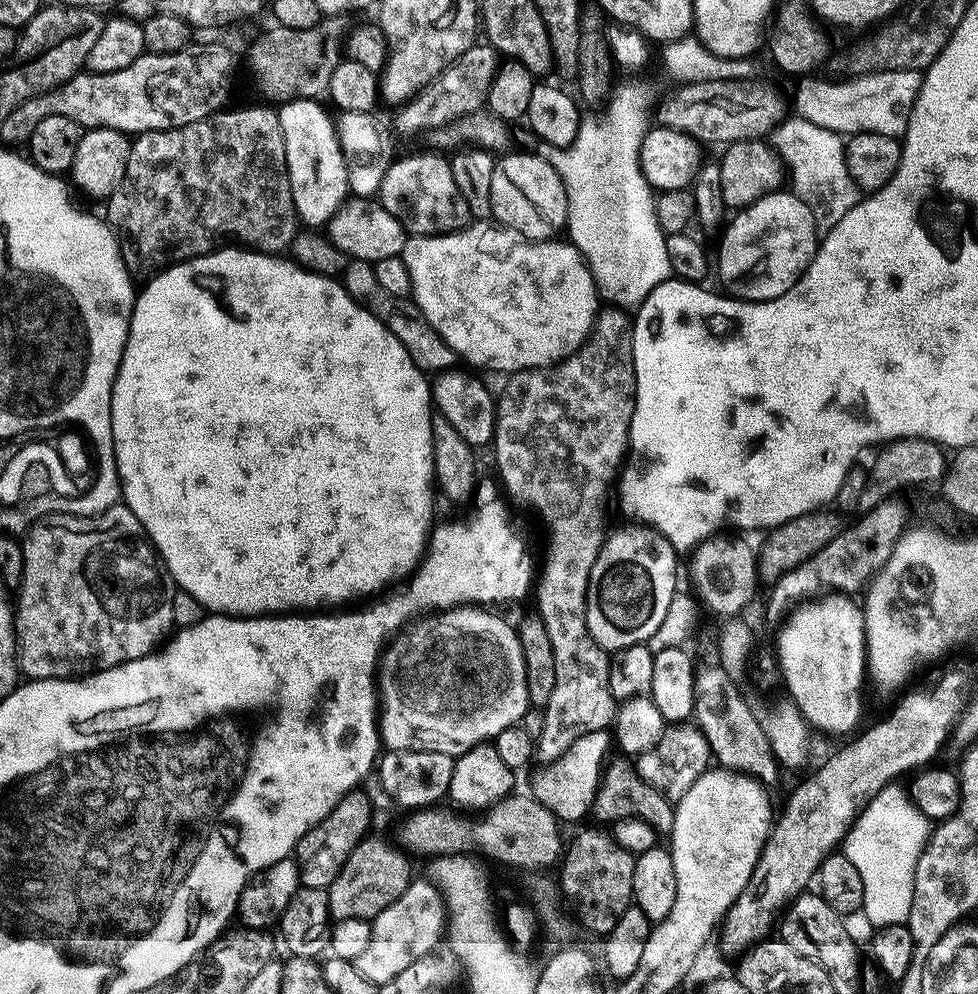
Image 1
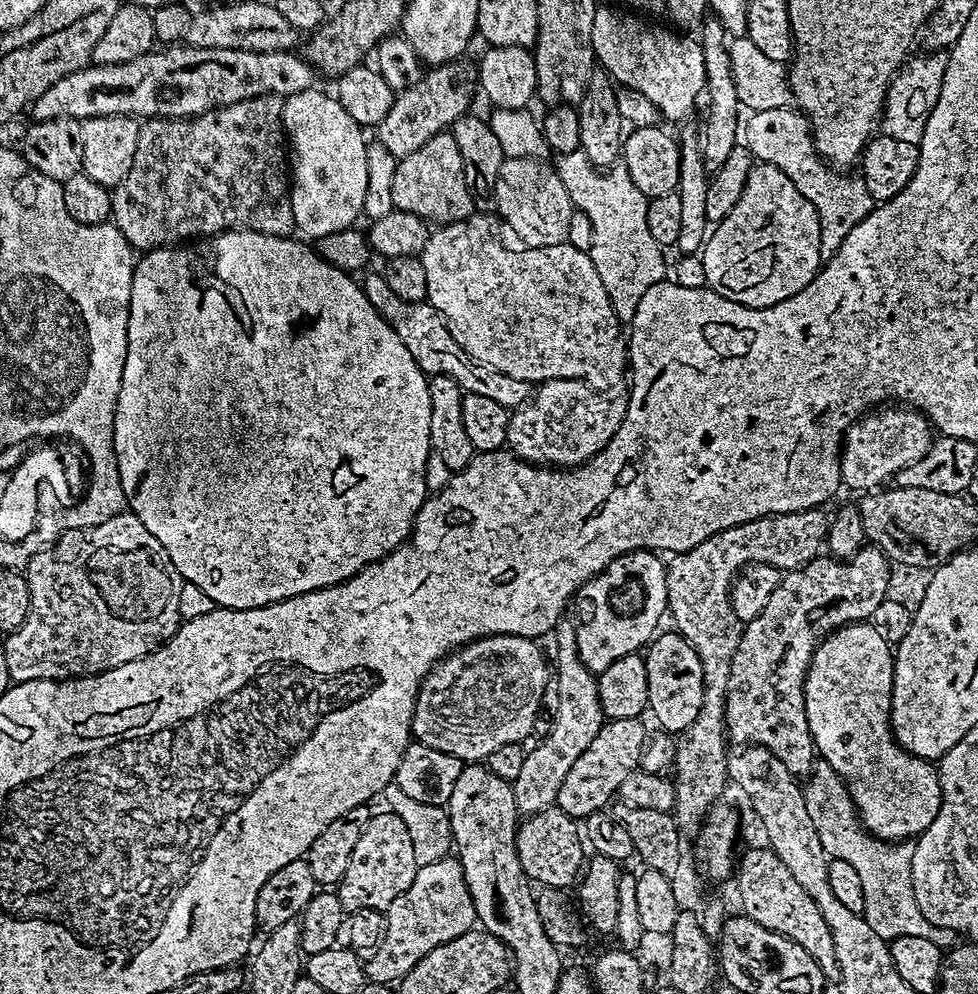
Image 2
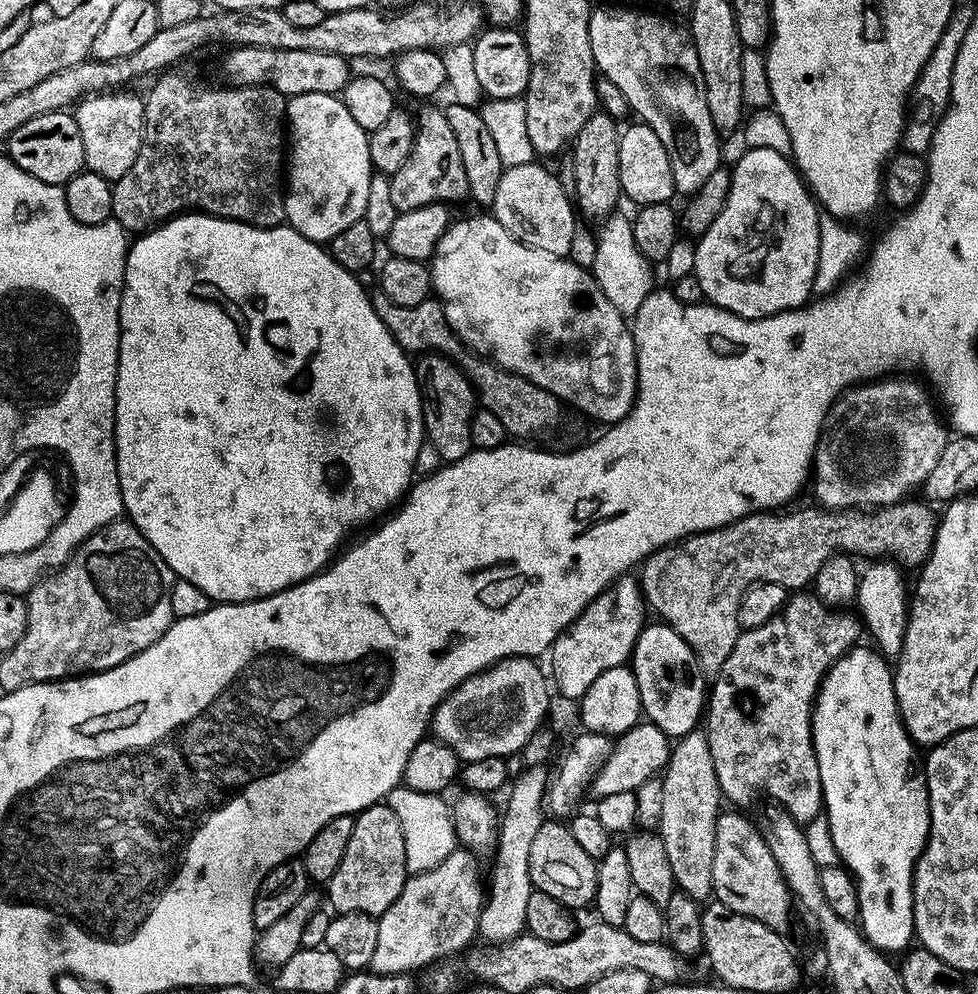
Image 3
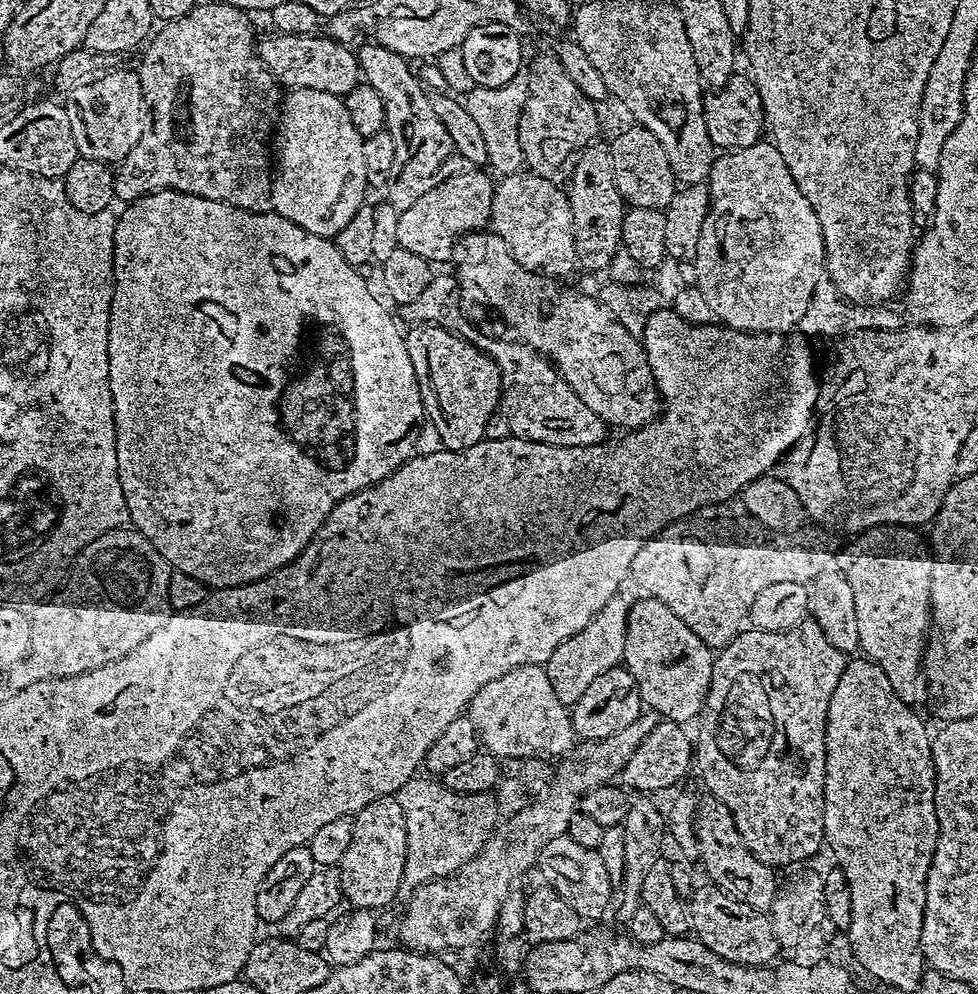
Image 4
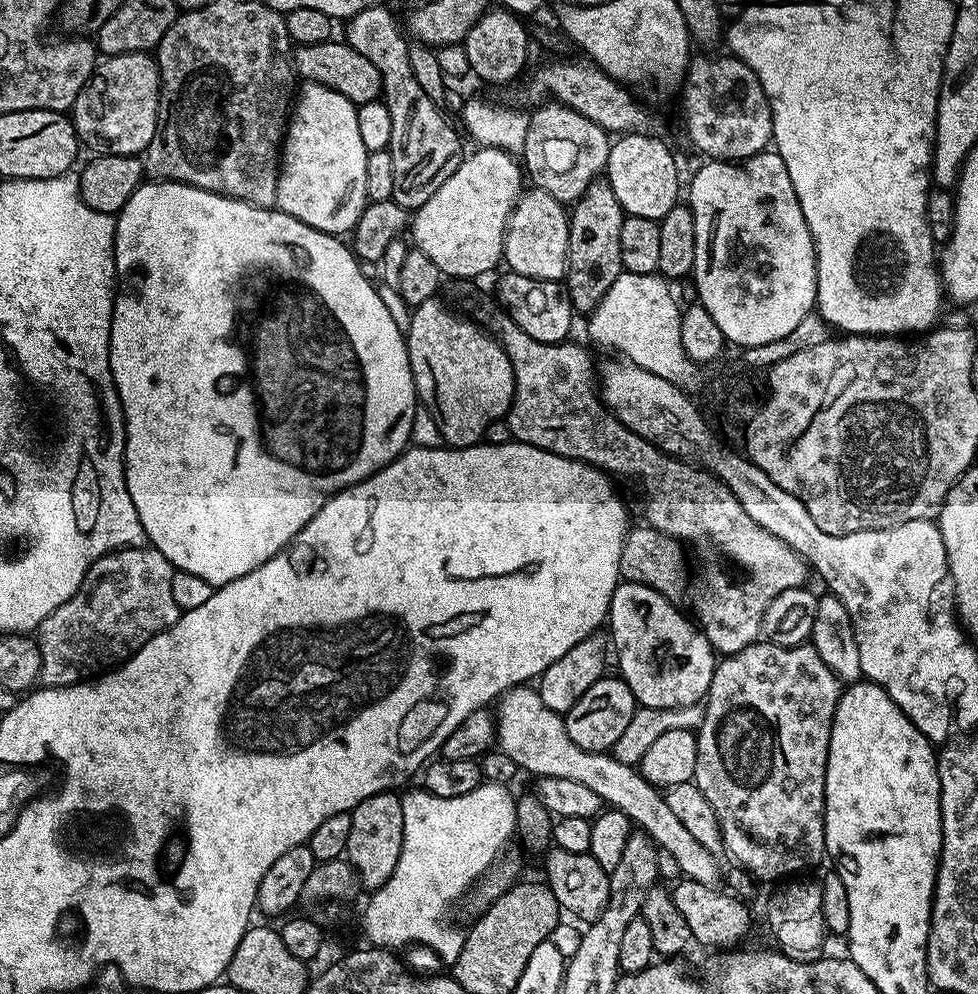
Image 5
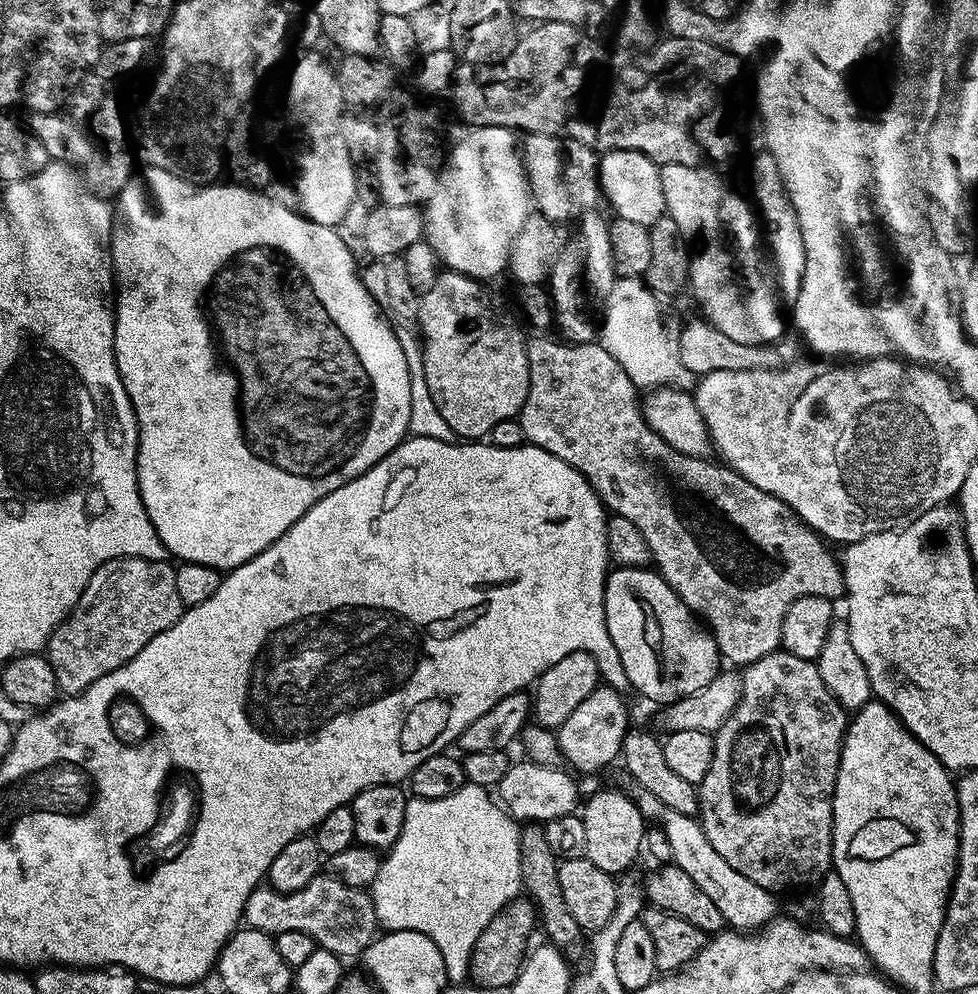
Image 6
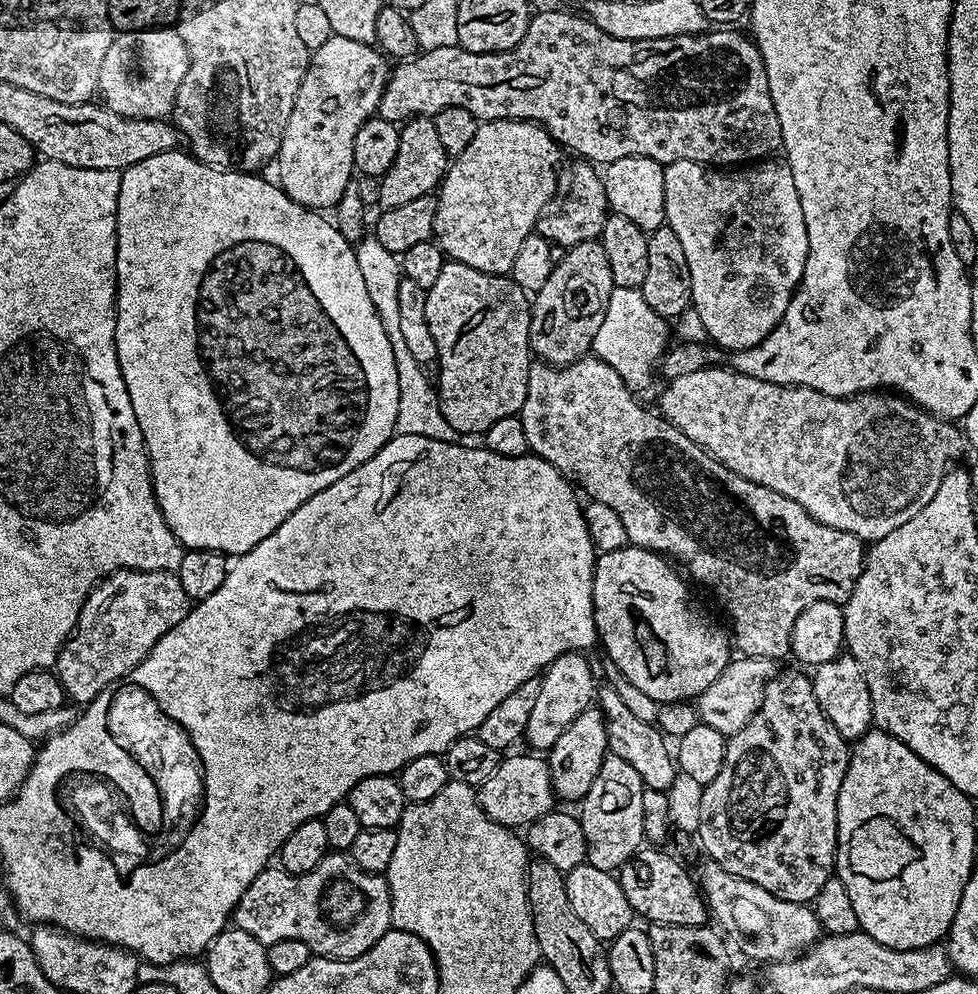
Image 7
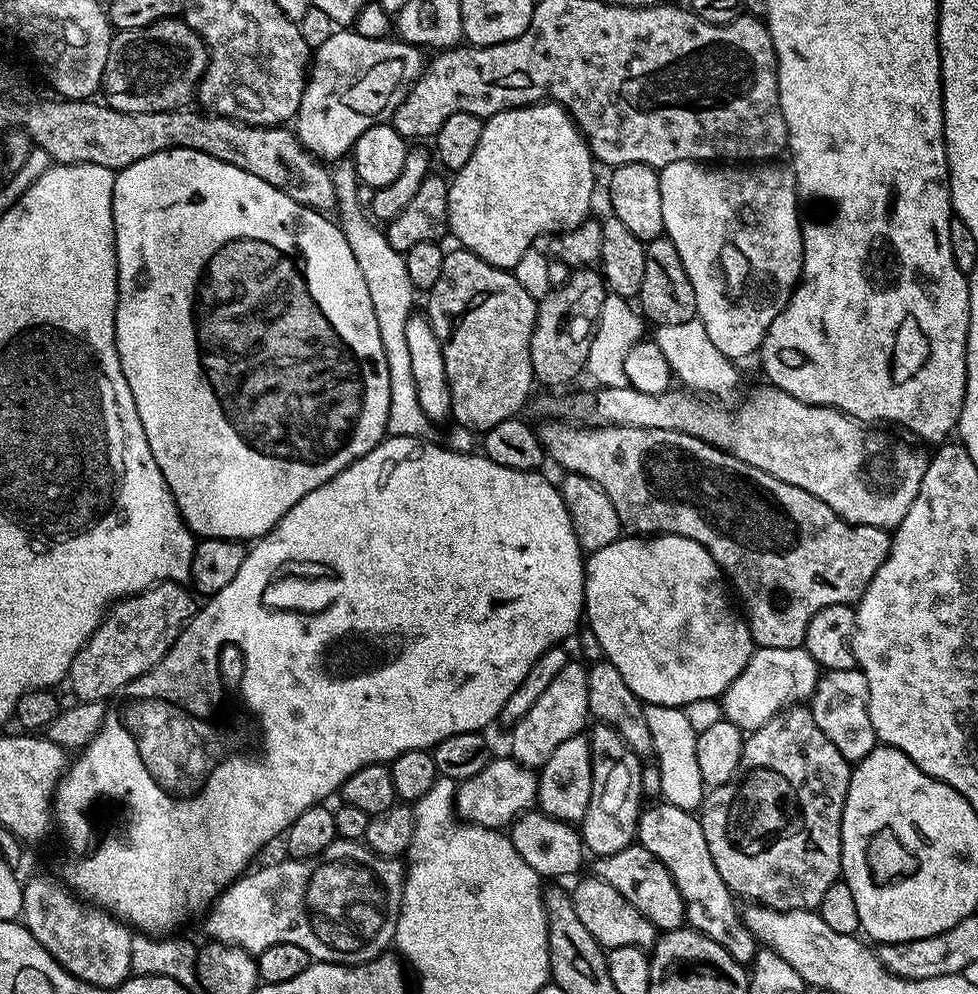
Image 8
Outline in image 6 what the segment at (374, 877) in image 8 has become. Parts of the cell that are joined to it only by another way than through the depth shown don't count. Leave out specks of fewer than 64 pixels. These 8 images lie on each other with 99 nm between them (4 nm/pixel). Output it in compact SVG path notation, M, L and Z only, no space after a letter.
M321 874L310 881L302 890L297 892L277 892L271 886L255 888L244 907L243 923L250 928L257 928L269 934L282 930L302 930L302 934L310 934L319 947L333 952L334 955L347 958L359 957L372 945L378 935L378 921L376 911L372 905L372 897L367 891L346 886L331 874Z

